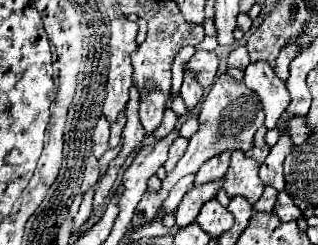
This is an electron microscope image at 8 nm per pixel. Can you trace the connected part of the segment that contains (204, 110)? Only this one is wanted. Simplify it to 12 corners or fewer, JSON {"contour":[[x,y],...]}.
{"contour":[[221,74],[201,102],[199,130],[133,226],[155,220],[179,178],[227,150],[253,148],[263,108]]}

